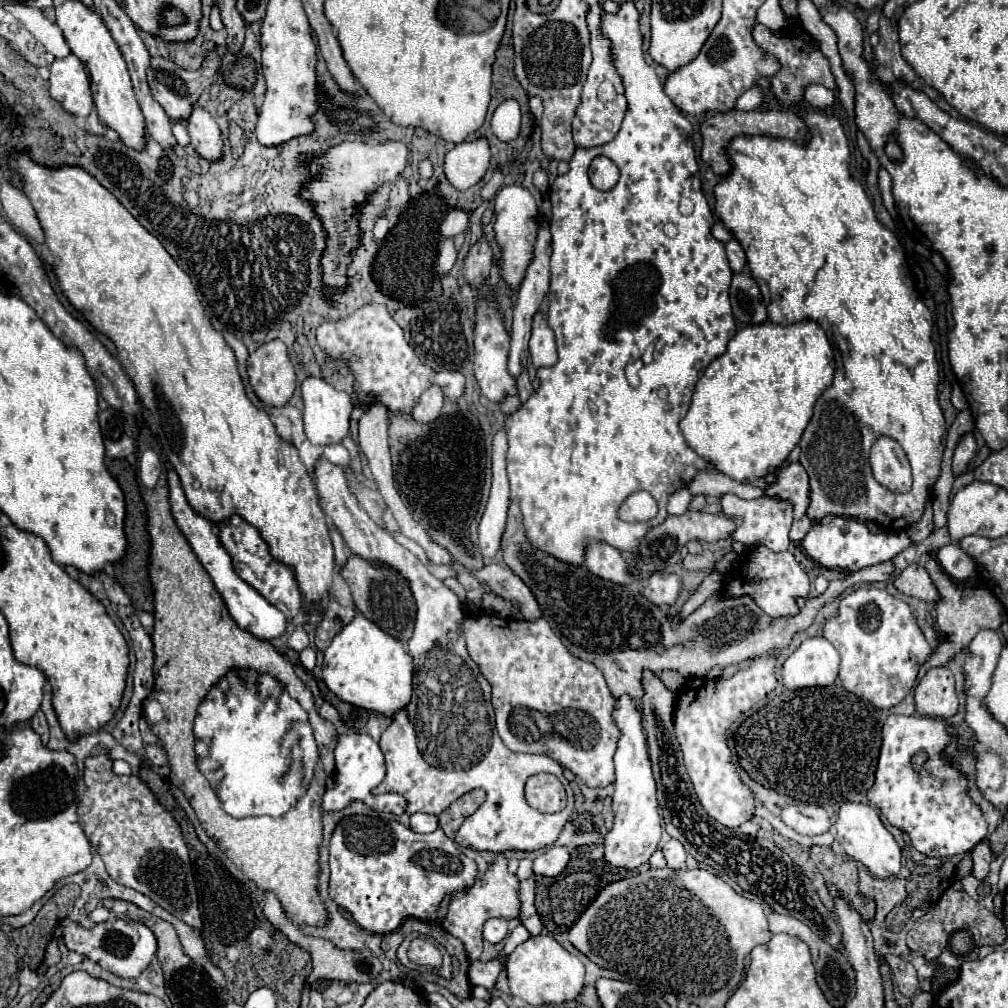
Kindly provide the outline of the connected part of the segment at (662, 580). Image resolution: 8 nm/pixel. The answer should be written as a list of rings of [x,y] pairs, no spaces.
[[[656,571],[650,575],[648,583],[646,583],[646,589],[644,589],[644,597],[654,603],[654,605],[660,605],[660,607],[666,607],[666,605],[674,605],[676,599],[678,599],[678,593],[680,593],[680,577],[674,575],[674,573],[662,573],[662,571]]]

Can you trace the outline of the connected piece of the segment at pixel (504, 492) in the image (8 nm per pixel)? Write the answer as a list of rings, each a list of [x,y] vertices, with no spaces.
[[[500,429],[492,441],[492,491],[478,527],[480,551],[486,559],[492,559],[500,549],[500,539],[506,527],[506,513],[510,507],[506,453],[508,453],[508,437],[504,435],[504,429]]]

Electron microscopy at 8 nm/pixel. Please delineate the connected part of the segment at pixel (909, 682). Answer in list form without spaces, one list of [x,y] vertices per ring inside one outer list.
[[[858,587],[850,595],[840,601],[838,617],[826,621],[824,637],[838,649],[842,663],[840,663],[840,679],[846,691],[854,693],[858,699],[872,703],[878,709],[890,709],[904,701],[908,691],[916,685],[916,677],[920,667],[932,655],[928,641],[924,639],[922,629],[918,627],[916,619],[910,613],[910,607],[902,601],[892,597],[890,593],[874,587]]]

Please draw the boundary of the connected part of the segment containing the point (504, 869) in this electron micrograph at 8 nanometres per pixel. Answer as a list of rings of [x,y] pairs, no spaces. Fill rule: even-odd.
[[[496,853],[496,859],[488,865],[486,873],[482,873],[476,883],[468,889],[464,889],[460,895],[456,895],[450,901],[448,915],[442,923],[442,927],[460,939],[464,943],[464,949],[468,951],[470,963],[478,961],[482,955],[482,927],[488,919],[492,917],[502,917],[502,919],[516,919],[520,915],[520,881],[516,875],[508,871],[508,859],[504,853]]]

